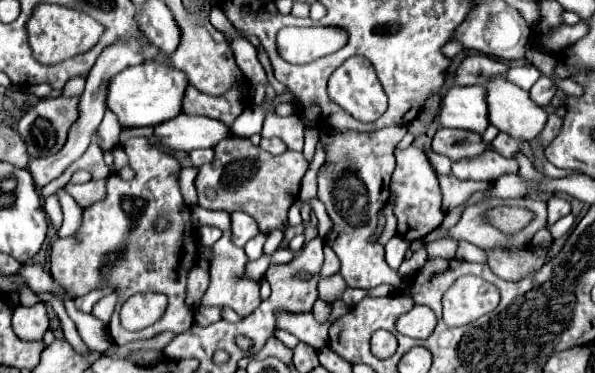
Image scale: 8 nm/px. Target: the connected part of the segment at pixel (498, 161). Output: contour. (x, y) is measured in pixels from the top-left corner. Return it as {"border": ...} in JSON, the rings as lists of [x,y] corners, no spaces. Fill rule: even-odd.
{"border":[[[494,150],[484,152],[476,160],[462,160],[454,164],[454,176],[462,180],[488,180],[496,182],[504,174],[516,174],[518,162],[514,158],[504,158]]]}

